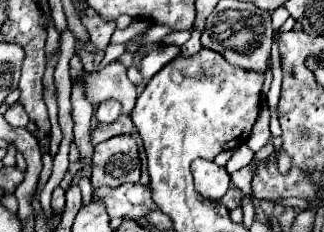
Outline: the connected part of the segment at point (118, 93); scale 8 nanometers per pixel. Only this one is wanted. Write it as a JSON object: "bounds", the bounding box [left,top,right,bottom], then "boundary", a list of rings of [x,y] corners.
{"bounds":[70,55,138,116],"boundary":[[[74,55],[70,60],[70,78],[84,86],[84,94],[94,106],[114,98],[122,104],[122,114],[130,116],[130,112],[134,110],[138,90],[128,80],[126,68],[120,62],[110,62],[100,70],[87,72],[80,58]]]}

